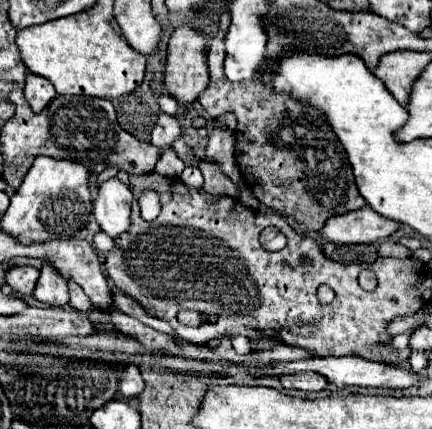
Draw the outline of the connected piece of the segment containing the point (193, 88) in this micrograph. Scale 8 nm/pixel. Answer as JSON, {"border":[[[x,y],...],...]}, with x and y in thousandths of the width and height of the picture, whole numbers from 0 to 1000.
{"border":[[[412,63],[394,96],[389,96],[389,138],[384,138],[384,161],[380,161],[380,203],[394,226],[412,235],[417,249],[444,254],[449,235],[458,221],[481,203],[481,147],[477,147],[477,86],[458,77],[444,63]]]}

